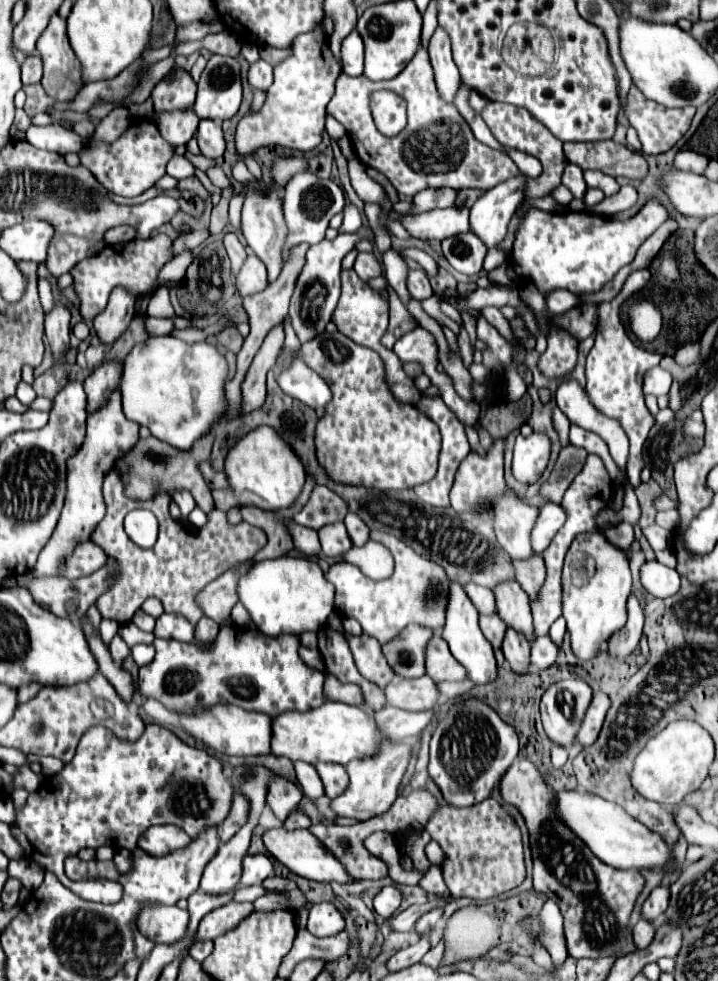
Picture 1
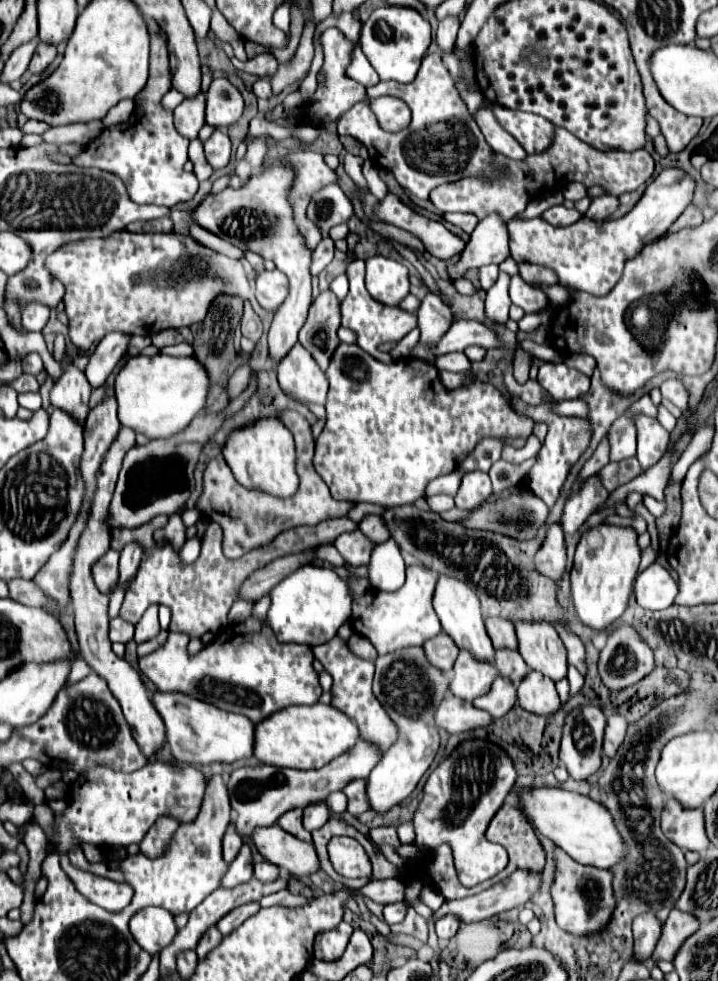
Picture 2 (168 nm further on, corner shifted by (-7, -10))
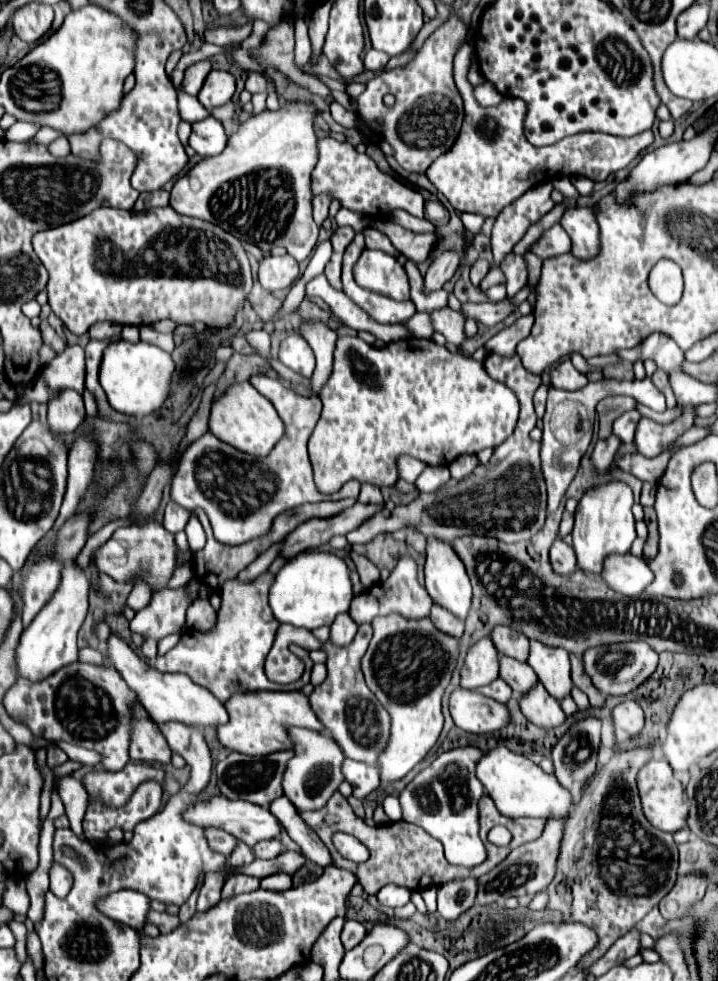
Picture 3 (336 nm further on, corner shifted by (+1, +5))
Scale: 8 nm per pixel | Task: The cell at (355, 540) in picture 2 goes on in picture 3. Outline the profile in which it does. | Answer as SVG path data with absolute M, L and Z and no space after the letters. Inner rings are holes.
M487 354L483 366L491 378L509 386L521 402L521 416L515 426L515 432L501 446L495 448L487 464L479 464L475 472L471 472L471 476L467 476L465 480L451 478L435 494L419 494L407 506L405 504L395 506L393 512L379 510L373 518L369 518L359 528L347 534L351 546L367 544L377 534L395 532L407 526L417 528L425 536L435 536L449 542L459 536L491 536L503 540L505 544L529 540L543 528L547 516L547 490L539 462L541 442L531 440L529 436L529 432L537 424L537 416L533 410L533 394L541 386L541 376L525 370L517 354L513 356Z

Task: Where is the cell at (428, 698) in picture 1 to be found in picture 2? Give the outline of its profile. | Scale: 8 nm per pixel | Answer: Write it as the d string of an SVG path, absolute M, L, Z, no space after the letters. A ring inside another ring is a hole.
M451 693L445 695L443 703L435 709L435 723L439 729L449 733L463 733L475 727L489 725L493 717L481 709L475 709L469 701L463 701Z

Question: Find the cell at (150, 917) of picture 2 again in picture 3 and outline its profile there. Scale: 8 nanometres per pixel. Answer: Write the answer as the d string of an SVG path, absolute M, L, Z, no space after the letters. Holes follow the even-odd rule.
M119 890L99 898L97 908L101 908L107 918L139 930L149 912L149 898L137 890Z

